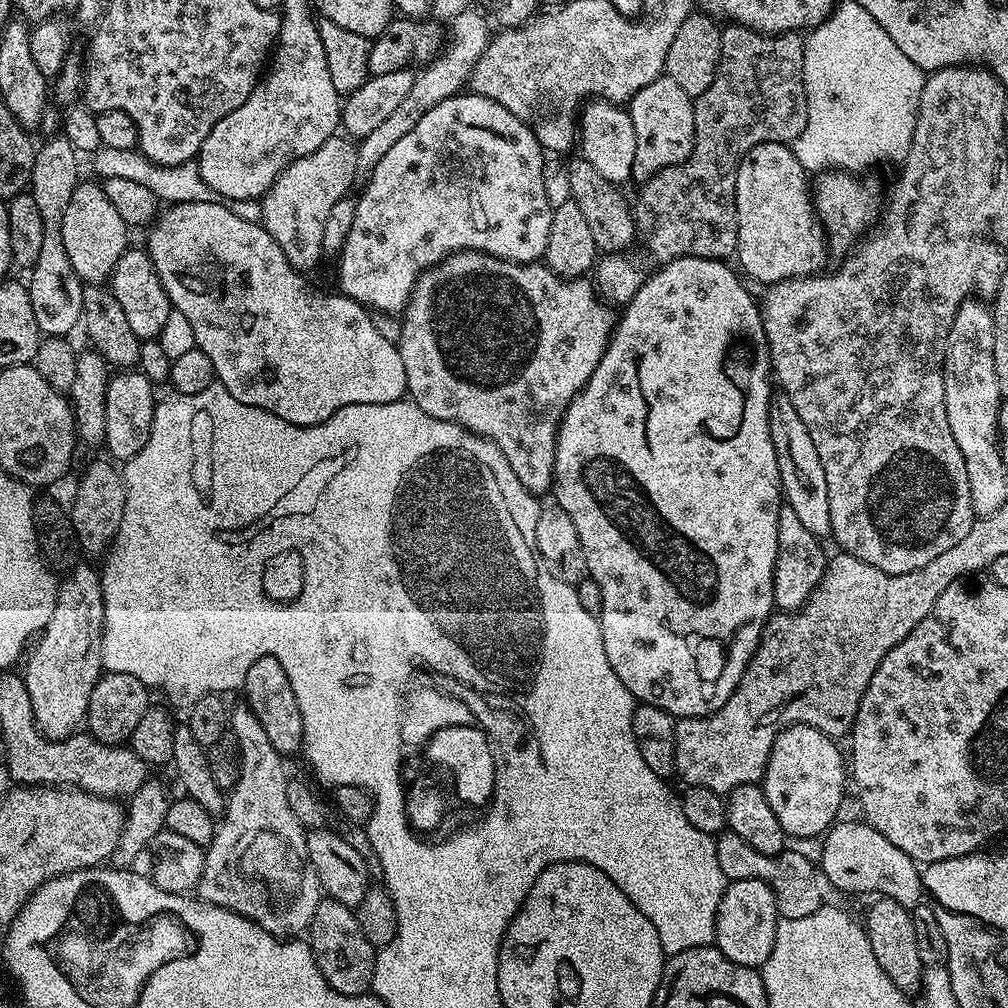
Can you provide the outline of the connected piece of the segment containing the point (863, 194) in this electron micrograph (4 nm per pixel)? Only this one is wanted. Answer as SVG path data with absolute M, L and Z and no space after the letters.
M829 170L815 177L810 196L814 201L814 212L823 225L827 247L833 253L847 253L875 225L882 211L881 197L876 197L879 192L878 185L867 184L864 178L848 172Z

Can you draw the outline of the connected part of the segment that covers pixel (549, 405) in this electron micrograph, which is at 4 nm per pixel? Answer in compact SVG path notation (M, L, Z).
M467 250L452 252L445 260L439 260L433 268L427 268L426 271L420 273L408 299L408 305L404 307L402 319L404 319L404 325L400 328L398 347L402 356L402 367L406 370L407 395L411 403L416 404L434 418L454 422L475 436L494 442L494 446L498 446L498 450L506 454L506 462L510 462L510 470L518 474L518 482L522 482L526 491L533 494L547 493L552 486L556 457L556 431L560 429L560 420L564 416L564 411L570 406L570 402L581 392L590 374L598 366L618 319L617 313L607 303L598 299L595 283L588 278L565 279L563 276L556 276L543 262L515 264L485 252Z

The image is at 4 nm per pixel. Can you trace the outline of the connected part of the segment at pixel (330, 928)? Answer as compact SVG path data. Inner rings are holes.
M321 899L306 936L318 962L318 970L322 970L322 978L326 978L331 988L347 996L363 996L371 989L378 950L368 941L366 934L362 934L362 926L358 926L353 909L337 900Z

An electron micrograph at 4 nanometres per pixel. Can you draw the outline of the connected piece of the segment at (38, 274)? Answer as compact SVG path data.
M62 134L52 136L37 147L34 158L34 170L30 195L34 198L34 206L38 206L38 214L42 214L44 229L42 230L42 247L38 253L38 262L30 269L30 278L26 283L30 294L30 306L34 306L34 322L38 322L38 330L45 337L67 337L72 327L81 323L80 293L82 282L78 274L74 274L74 266L70 266L70 258L66 258L66 250L62 246L62 214L66 206L70 206L70 197L74 195L78 183L76 177L76 159L78 153L69 140Z

